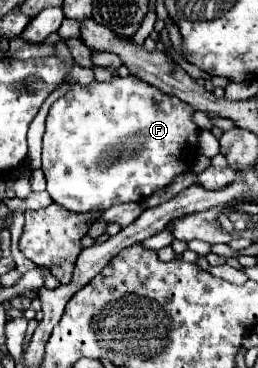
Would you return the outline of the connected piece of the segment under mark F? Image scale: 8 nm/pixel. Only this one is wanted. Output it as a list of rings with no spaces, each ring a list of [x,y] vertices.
[[[114,74],[110,80],[106,82],[92,82],[88,86],[82,86],[82,84],[72,84],[72,88],[60,96],[52,106],[50,106],[50,112],[48,112],[48,118],[46,118],[46,132],[44,132],[44,144],[42,144],[42,170],[44,170],[44,176],[46,176],[46,182],[48,182],[48,194],[52,196],[52,200],[72,212],[90,212],[92,208],[100,208],[100,210],[108,210],[110,206],[114,204],[124,204],[124,202],[144,202],[148,196],[152,196],[156,190],[168,186],[178,174],[190,170],[190,166],[174,166],[174,164],[190,164],[196,156],[196,148],[198,148],[198,136],[200,136],[200,128],[194,124],[192,120],[192,114],[194,110],[192,108],[186,108],[184,102],[180,102],[178,98],[170,96],[170,94],[164,94],[160,92],[158,88],[146,84],[144,80],[138,80],[138,78],[132,78],[132,76],[118,76]]]

